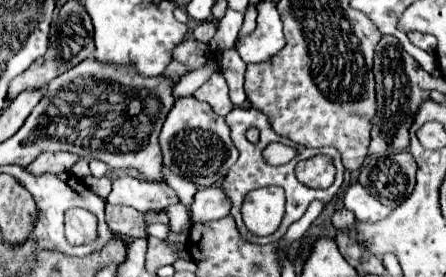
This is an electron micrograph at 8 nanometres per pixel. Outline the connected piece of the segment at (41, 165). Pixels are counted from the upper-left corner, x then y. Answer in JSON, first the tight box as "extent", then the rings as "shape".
{"extent":[24,151,78,177],"shape":[[[44,151],[30,165],[26,165],[24,169],[30,175],[40,177],[44,173],[64,173],[64,171],[72,171],[72,167],[76,163],[78,163],[78,157],[72,155],[72,153],[50,153],[50,151]]]}

